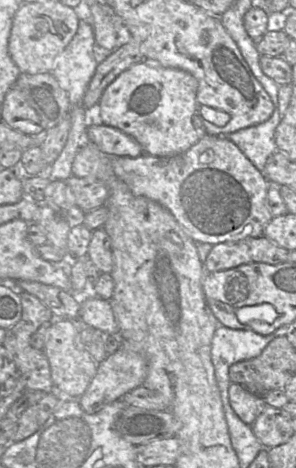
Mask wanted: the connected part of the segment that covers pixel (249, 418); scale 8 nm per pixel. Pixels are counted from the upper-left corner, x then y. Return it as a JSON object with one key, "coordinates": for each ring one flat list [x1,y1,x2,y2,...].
{"coordinates":[[231,382,228,394,230,405,236,415,250,426,267,406,262,396,250,392,237,383]]}

